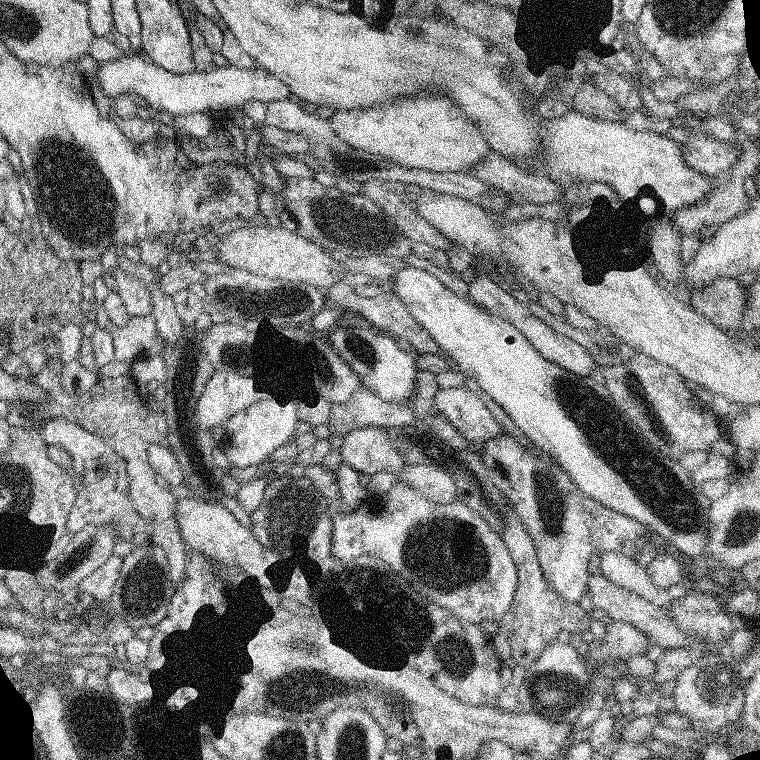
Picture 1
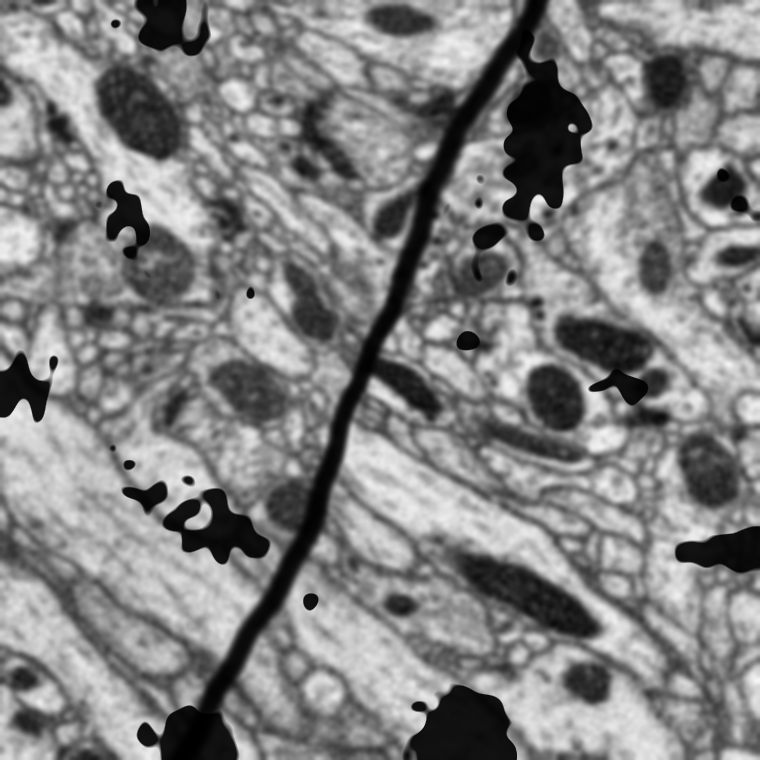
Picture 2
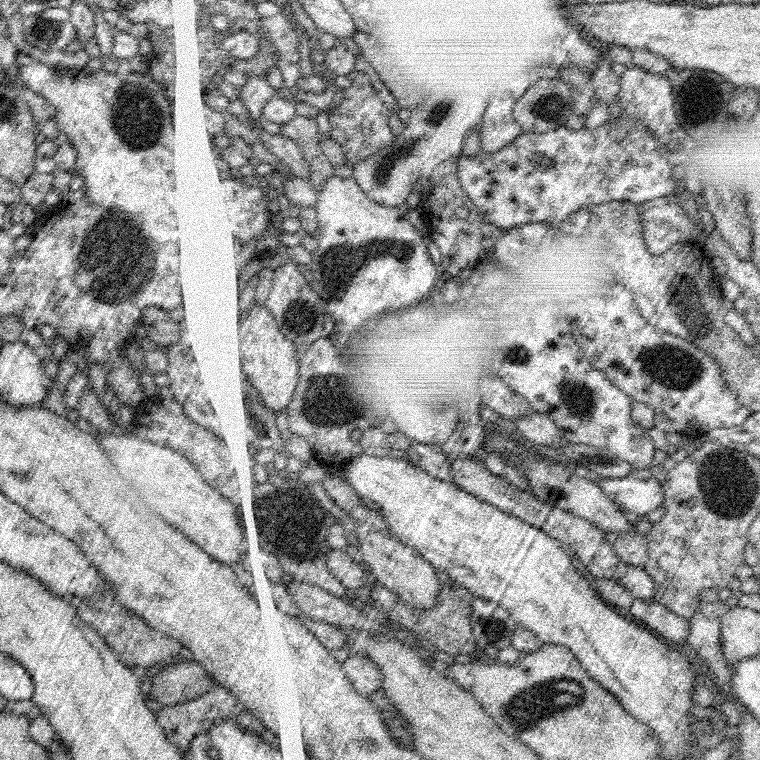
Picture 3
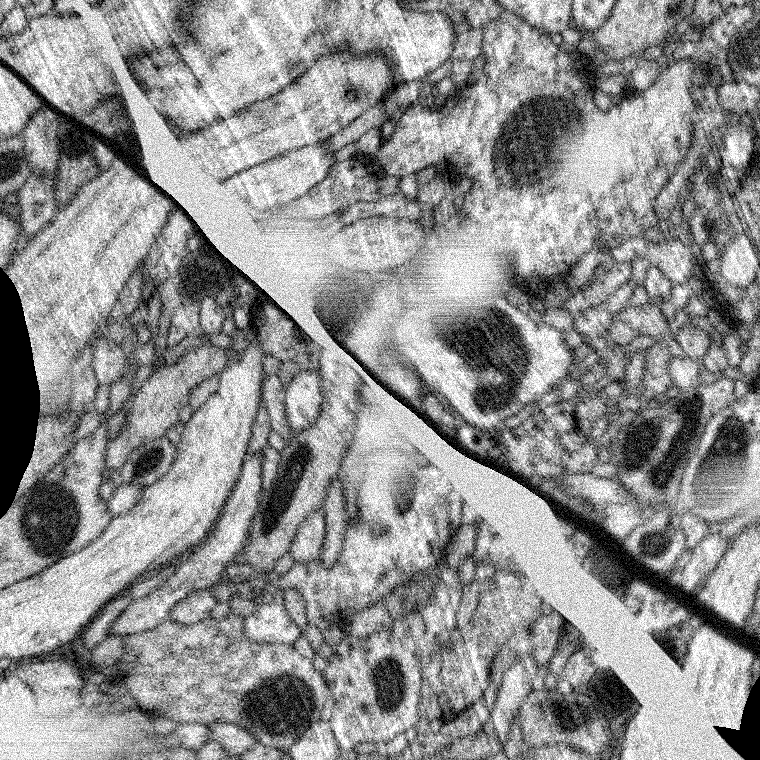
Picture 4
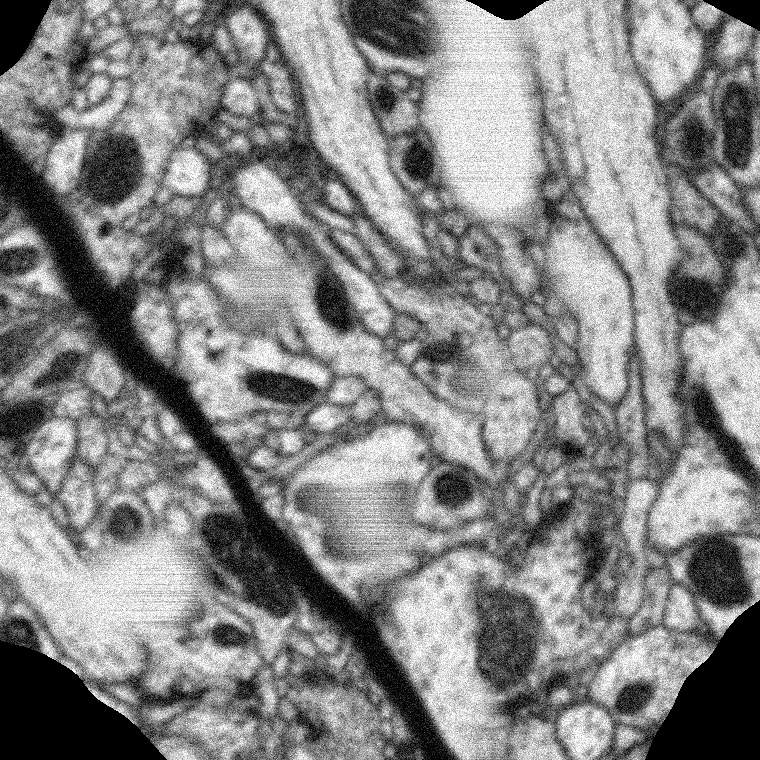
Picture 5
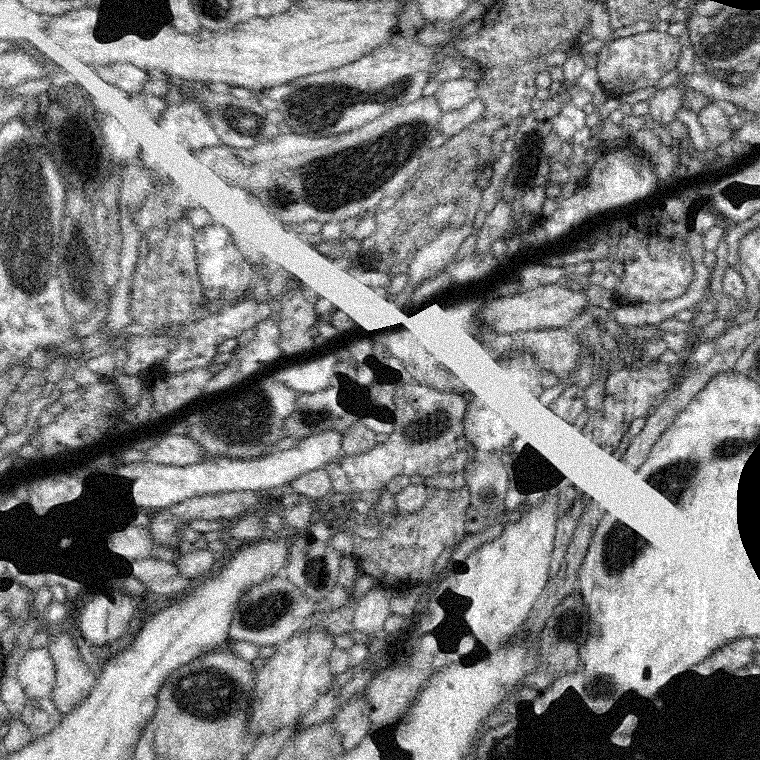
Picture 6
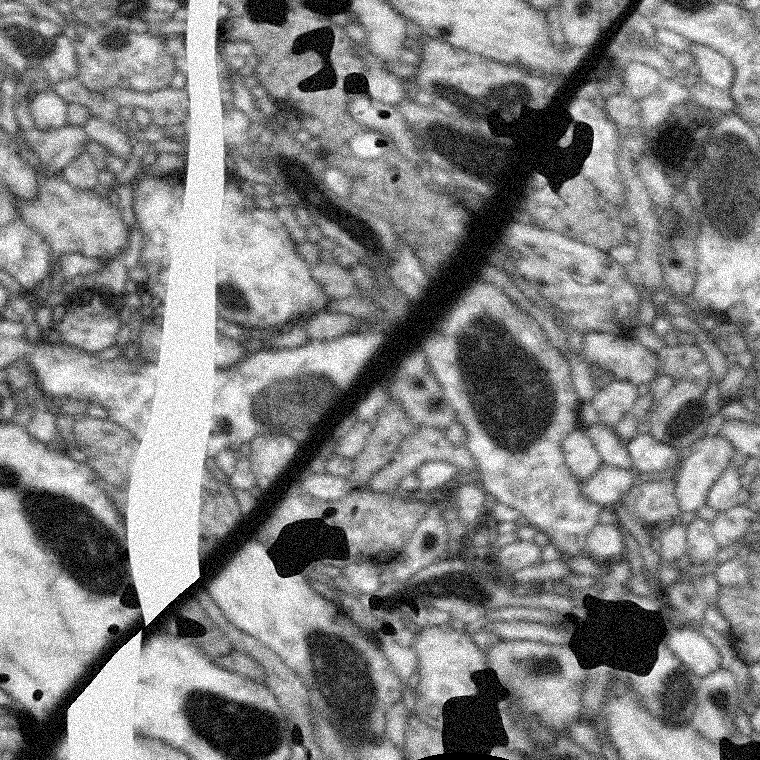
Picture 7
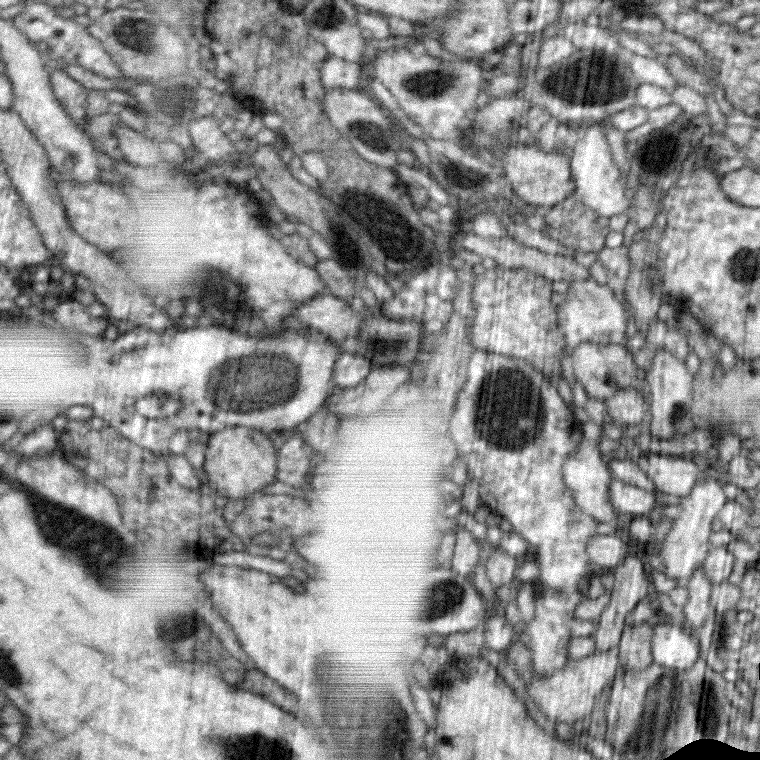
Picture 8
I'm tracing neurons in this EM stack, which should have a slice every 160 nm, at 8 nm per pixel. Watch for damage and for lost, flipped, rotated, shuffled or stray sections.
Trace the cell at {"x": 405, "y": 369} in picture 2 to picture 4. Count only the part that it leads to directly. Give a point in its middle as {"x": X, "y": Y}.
{"x": 302, "y": 402}

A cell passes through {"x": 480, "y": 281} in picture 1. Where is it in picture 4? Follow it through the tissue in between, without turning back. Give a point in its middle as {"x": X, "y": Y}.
{"x": 156, "y": 408}

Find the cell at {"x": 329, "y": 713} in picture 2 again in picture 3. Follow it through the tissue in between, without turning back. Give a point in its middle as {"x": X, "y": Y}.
{"x": 364, "y": 676}

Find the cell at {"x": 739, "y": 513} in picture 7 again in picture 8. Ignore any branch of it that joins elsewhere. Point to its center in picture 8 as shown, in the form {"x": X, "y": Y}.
{"x": 720, "y": 562}

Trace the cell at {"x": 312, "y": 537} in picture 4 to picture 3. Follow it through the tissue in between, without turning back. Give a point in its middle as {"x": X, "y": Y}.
{"x": 537, "y": 427}

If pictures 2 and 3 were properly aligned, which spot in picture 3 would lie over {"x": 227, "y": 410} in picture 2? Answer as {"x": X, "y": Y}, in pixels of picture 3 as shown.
{"x": 203, "y": 424}

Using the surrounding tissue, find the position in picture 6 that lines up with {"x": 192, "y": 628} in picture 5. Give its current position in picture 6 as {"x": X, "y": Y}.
{"x": 363, "y": 82}

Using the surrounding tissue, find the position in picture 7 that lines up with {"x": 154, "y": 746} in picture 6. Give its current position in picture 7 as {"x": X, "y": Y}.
{"x": 581, "y": 724}

